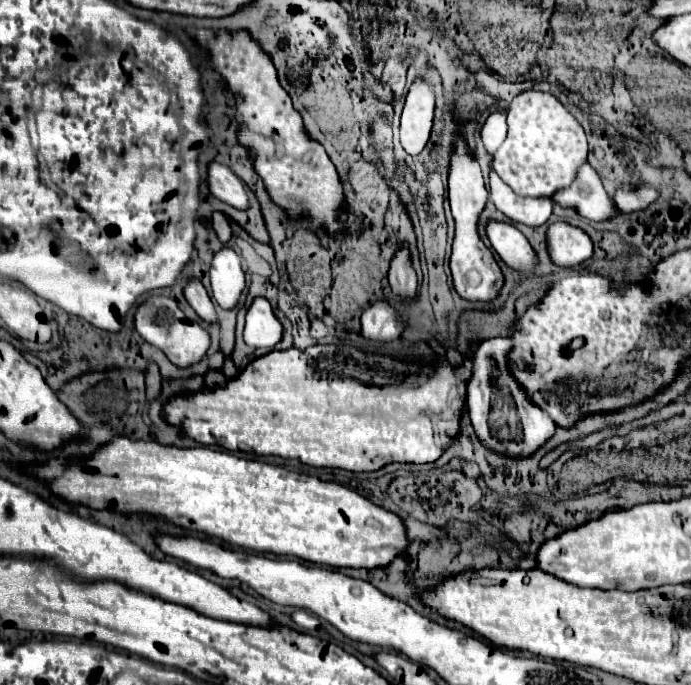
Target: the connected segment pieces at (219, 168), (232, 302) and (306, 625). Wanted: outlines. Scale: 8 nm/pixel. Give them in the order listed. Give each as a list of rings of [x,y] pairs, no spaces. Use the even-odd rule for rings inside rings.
[[[213,162],[209,166],[209,190],[219,200],[227,202],[229,206],[237,210],[249,208],[249,196],[245,192],[243,180],[227,166]]]
[[[231,248],[215,254],[211,264],[211,288],[221,308],[231,310],[239,304],[241,292],[245,290],[245,272],[239,256]]]
[[[295,610],[293,614],[291,614],[291,618],[293,618],[293,622],[301,628],[301,630],[307,630],[307,632],[311,632],[311,624],[313,624],[313,618],[309,616],[309,612],[305,612],[305,610]]]

